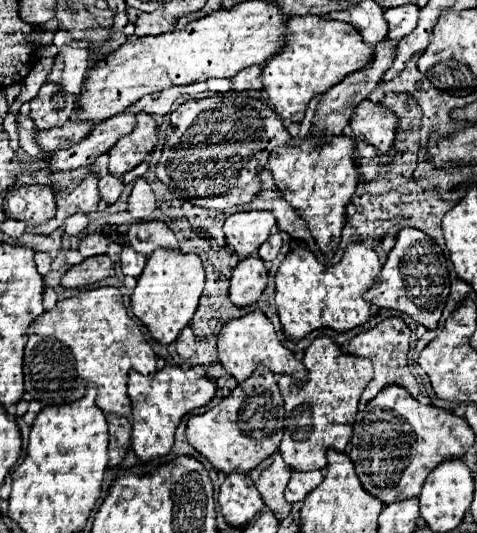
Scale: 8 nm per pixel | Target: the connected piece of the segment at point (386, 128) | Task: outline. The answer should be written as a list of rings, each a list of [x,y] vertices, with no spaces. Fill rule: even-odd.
[[[363,100],[351,116],[351,128],[357,140],[375,146],[377,154],[385,154],[395,138],[397,116],[393,116],[393,112],[381,104]]]

